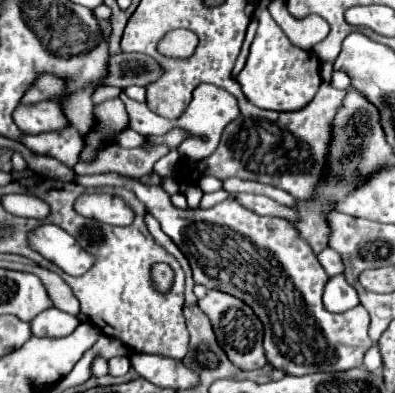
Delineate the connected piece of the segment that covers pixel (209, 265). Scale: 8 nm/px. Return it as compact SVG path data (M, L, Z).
M118 174L78 176L76 182L86 188L132 188L148 212L158 218L162 230L186 254L196 284L240 298L262 320L264 350L270 366L290 376L340 372L362 366L364 352L372 346L368 336L370 316L364 306L356 306L344 314L324 310L322 290L328 276L292 222L276 216L258 216L236 202L236 198L226 198L208 210L180 210L170 202L170 194L162 186L146 186Z

